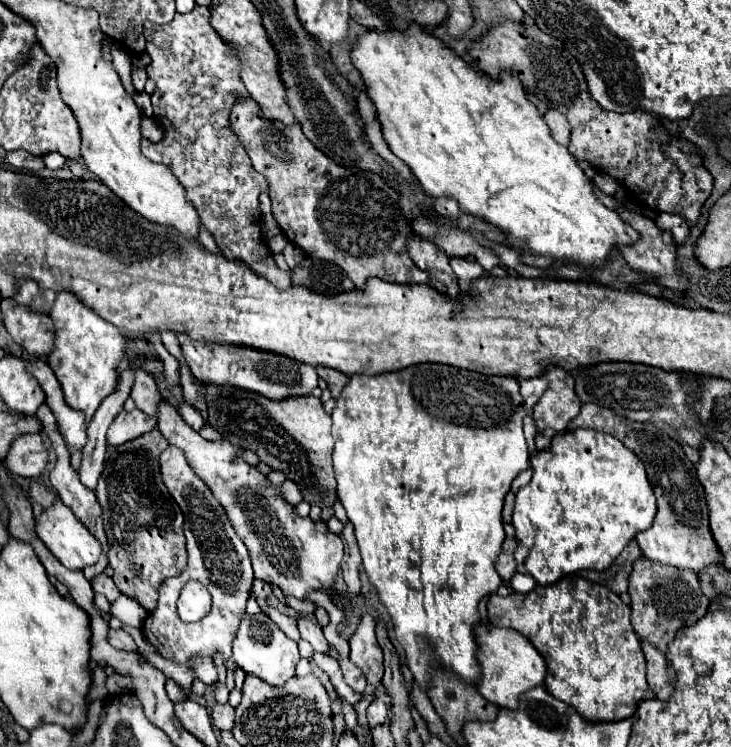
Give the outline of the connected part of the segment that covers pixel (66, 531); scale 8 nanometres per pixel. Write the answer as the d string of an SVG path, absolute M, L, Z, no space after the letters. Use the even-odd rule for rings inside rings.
M57 500L53 508L43 510L39 520L35 522L35 532L45 542L45 546L53 552L53 556L69 570L83 570L87 566L97 564L101 558L101 552L103 552L101 542L89 532L89 528L61 500Z

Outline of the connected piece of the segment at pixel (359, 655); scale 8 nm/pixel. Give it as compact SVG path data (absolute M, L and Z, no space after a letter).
M369 614L361 618L359 628L349 638L349 646L349 660L363 672L373 688L379 688L383 678L383 652L375 638L375 620Z

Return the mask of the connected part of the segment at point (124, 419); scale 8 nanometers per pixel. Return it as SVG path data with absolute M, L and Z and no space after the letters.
M121 410L119 416L113 420L113 424L109 426L109 432L107 432L107 444L111 446L119 446L123 442L129 442L149 430L155 428L155 420L145 416L141 410L131 410L131 412L125 412Z

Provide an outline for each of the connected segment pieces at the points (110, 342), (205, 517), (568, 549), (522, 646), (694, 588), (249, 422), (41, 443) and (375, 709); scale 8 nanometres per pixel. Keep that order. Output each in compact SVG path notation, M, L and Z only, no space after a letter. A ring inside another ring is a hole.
M61 292L49 316L57 328L57 344L47 358L49 366L63 388L65 402L91 418L101 400L117 386L117 366L125 356L127 338L73 292Z
M167 446L167 450L161 454L161 474L165 486L169 488L171 496L177 500L177 504L183 508L185 514L189 564L181 576L165 580L165 584L159 588L157 610L151 612L143 622L143 634L159 650L163 658L175 664L185 664L189 670L195 670L199 658L213 660L215 654L221 654L223 660L231 658L231 638L237 628L237 620L241 620L245 612L245 604L253 584L251 556L243 540L233 530L225 514L225 508L213 496L209 486L193 472L181 448ZM189 580L203 582L203 586L213 596L211 612L203 620L193 624L185 624L177 616L177 608L175 608L179 592Z
M577 428L557 434L549 450L537 450L531 456L533 478L515 496L513 526L517 538L517 572L531 574L537 584L553 584L565 574L579 570L607 570L623 548L643 530L647 530L657 514L657 500L647 480L641 460L607 432Z
M479 626L475 634L477 634L477 644L479 644L477 658L483 666L483 678L477 686L479 694L485 700L497 704L499 708L517 710L521 694L533 690L535 686L541 686L545 682L547 662L533 648L533 644L529 644L529 640L525 640L525 636L521 636L515 630Z
M645 558L637 560L629 578L631 596L631 624L641 640L647 640L653 648L667 652L669 642L681 626L691 626L709 610L709 600L703 596L697 576L681 572L677 568L665 568Z
M207 386L207 408L209 424L225 440L243 450L253 450L261 462L283 472L287 480L299 486L307 504L319 506L321 510L333 510L337 484L331 466L331 416L323 410L319 398L301 396L293 400L265 400L265 396L239 388Z
M25 434L13 442L5 464L19 476L41 476L47 468L47 442L43 434Z
M375 698L375 700L369 704L369 708L367 708L369 726L371 726L371 728L373 728L373 726L379 726L379 724L385 722L385 718L387 718L387 706L385 706L385 702L383 702L381 698Z

